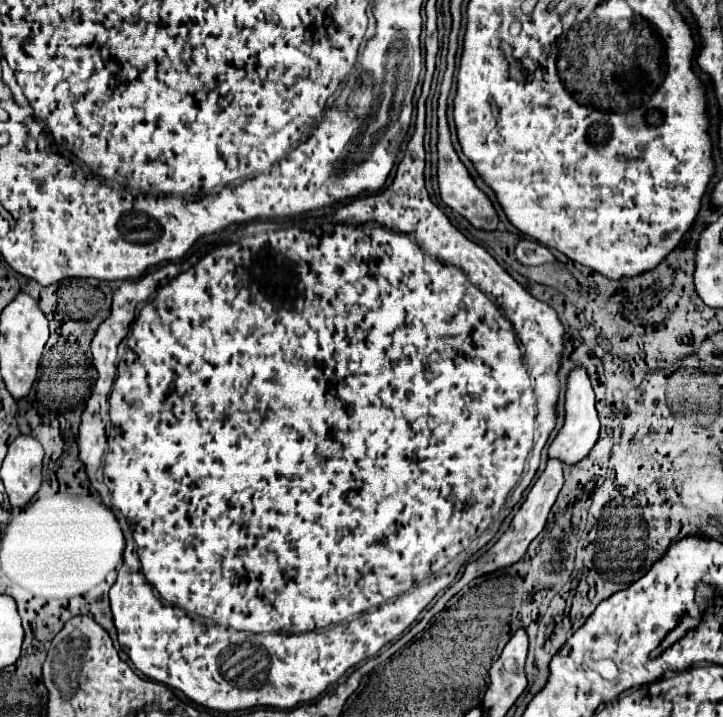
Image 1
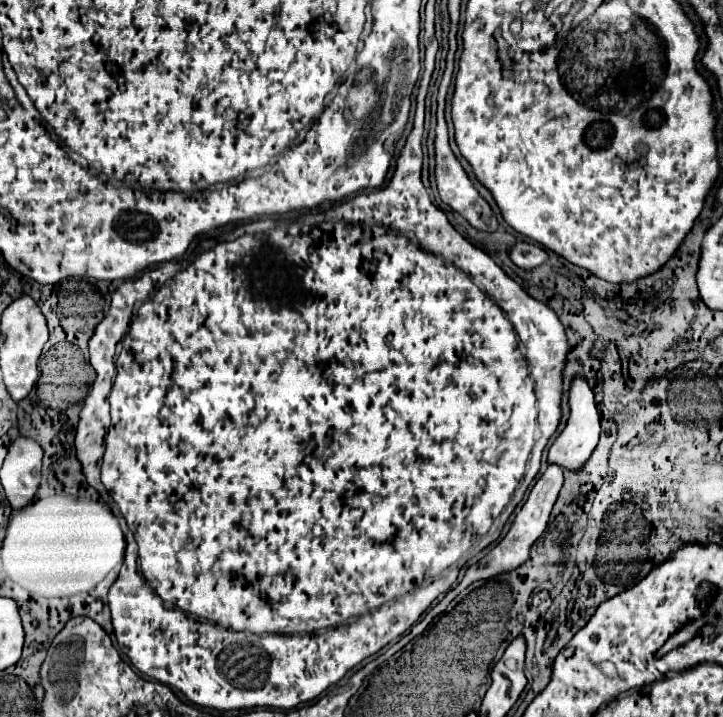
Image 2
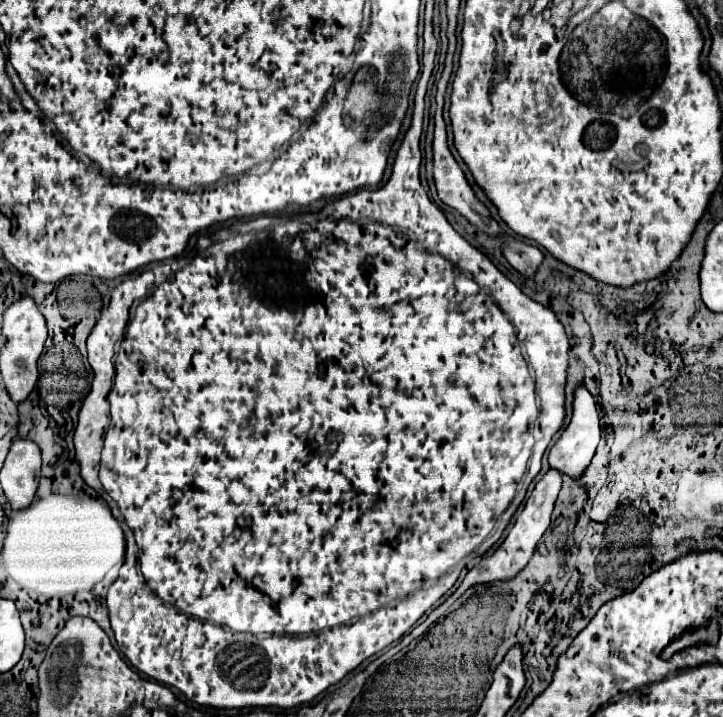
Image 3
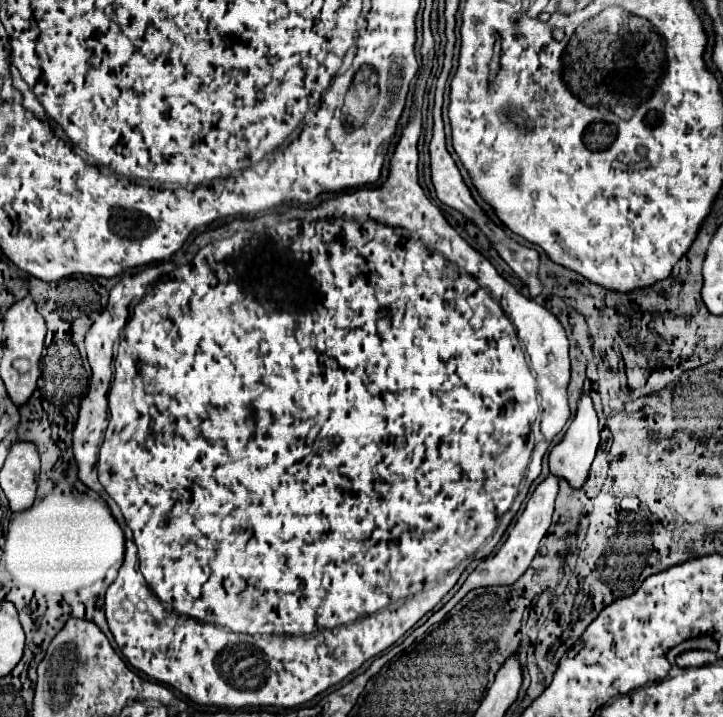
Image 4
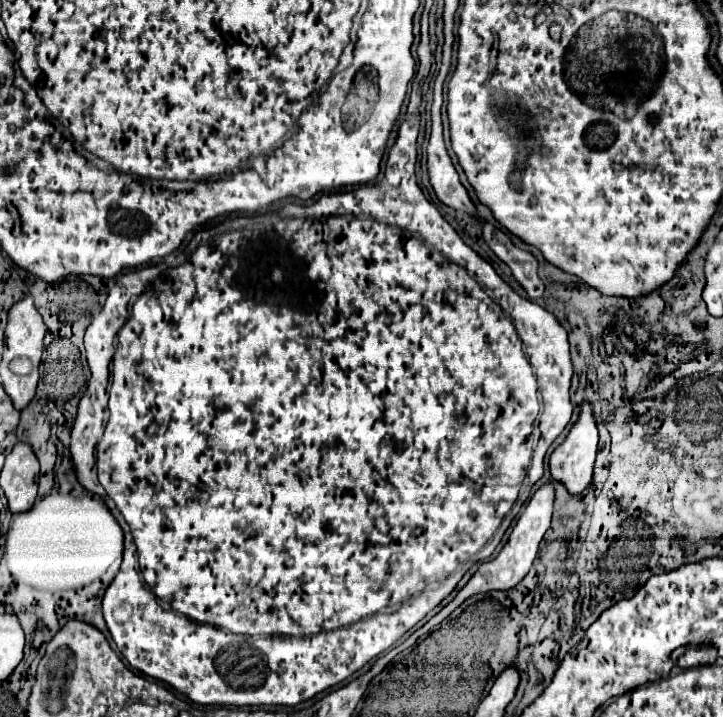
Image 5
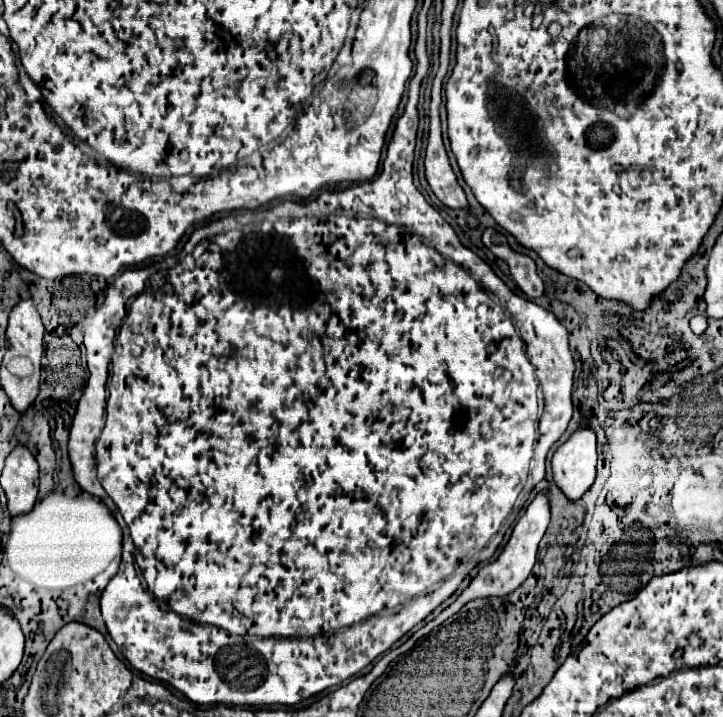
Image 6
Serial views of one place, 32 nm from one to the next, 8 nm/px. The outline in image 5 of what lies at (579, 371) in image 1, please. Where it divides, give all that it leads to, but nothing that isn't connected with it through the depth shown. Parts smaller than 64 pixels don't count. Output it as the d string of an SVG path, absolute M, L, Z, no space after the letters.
M584 402L580 408L582 408L582 412L580 412L578 422L572 426L568 438L550 456L550 472L552 472L552 478L556 482L564 484L564 488L572 496L580 496L592 484L594 460L596 460L596 446L598 446L598 430L596 430L592 406L588 402Z

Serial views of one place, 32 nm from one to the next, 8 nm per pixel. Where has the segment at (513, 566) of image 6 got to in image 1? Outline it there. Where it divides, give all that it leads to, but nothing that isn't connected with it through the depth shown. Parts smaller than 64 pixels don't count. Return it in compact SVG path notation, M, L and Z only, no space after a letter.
M548 460L546 470L540 474L540 478L538 478L538 480L534 482L534 486L530 488L524 504L520 506L520 510L518 510L516 516L512 518L508 530L502 534L502 538L500 538L484 556L480 556L476 562L472 562L472 564L466 566L466 572L464 572L462 580L460 580L456 586L452 586L452 588L446 592L446 596L442 596L442 600L436 602L436 604L440 604L438 608L444 608L444 602L448 602L448 600L450 600L458 590L462 590L470 580L474 580L474 578L478 578L478 576L494 574L494 572L498 572L498 570L502 570L502 568L508 568L508 566L520 562L520 560L526 556L526 550L528 550L530 542L532 542L532 540L544 530L544 526L546 526L550 508L552 508L552 504L556 502L556 496L558 496L558 492L560 492L560 488L562 488L562 482L564 482L564 480L562 480L562 464L560 464L558 460Z

